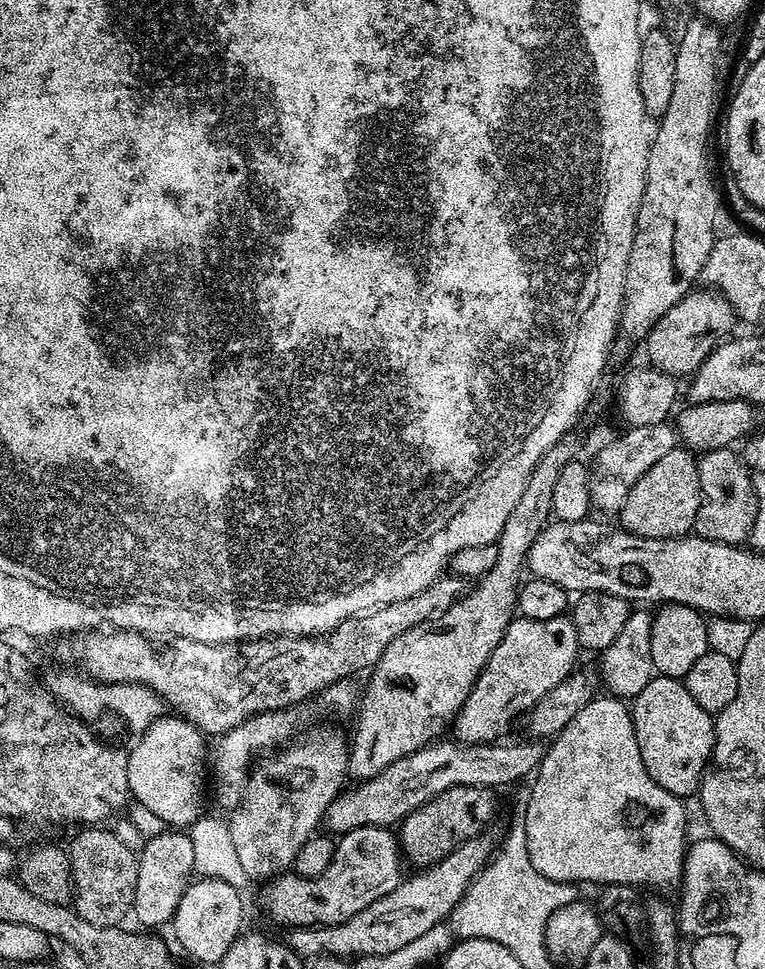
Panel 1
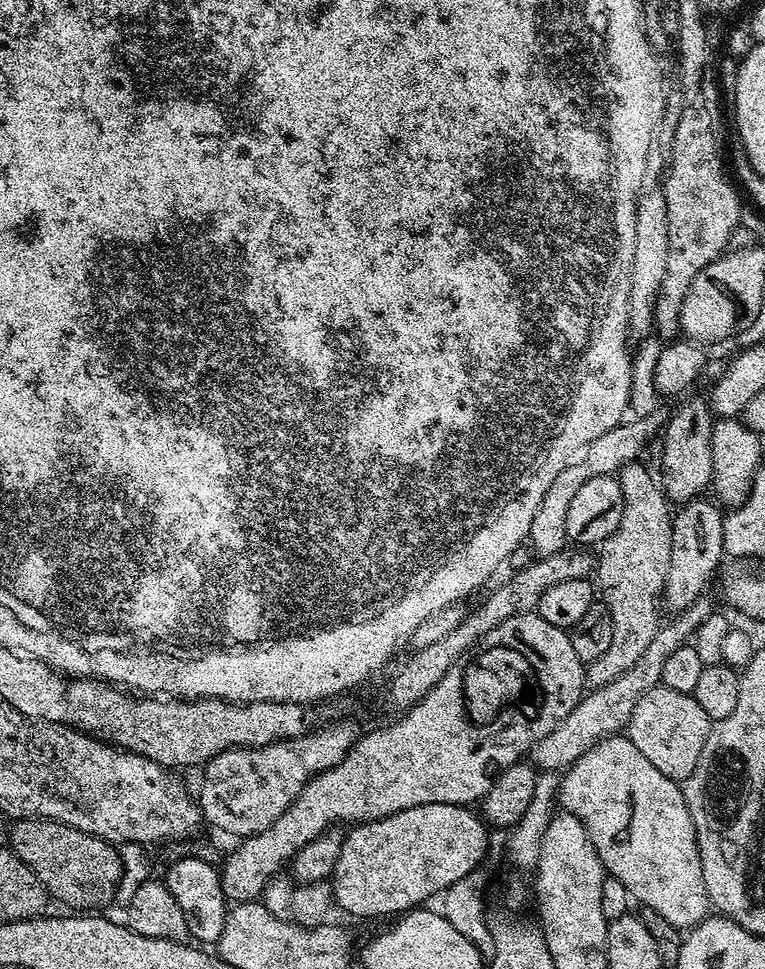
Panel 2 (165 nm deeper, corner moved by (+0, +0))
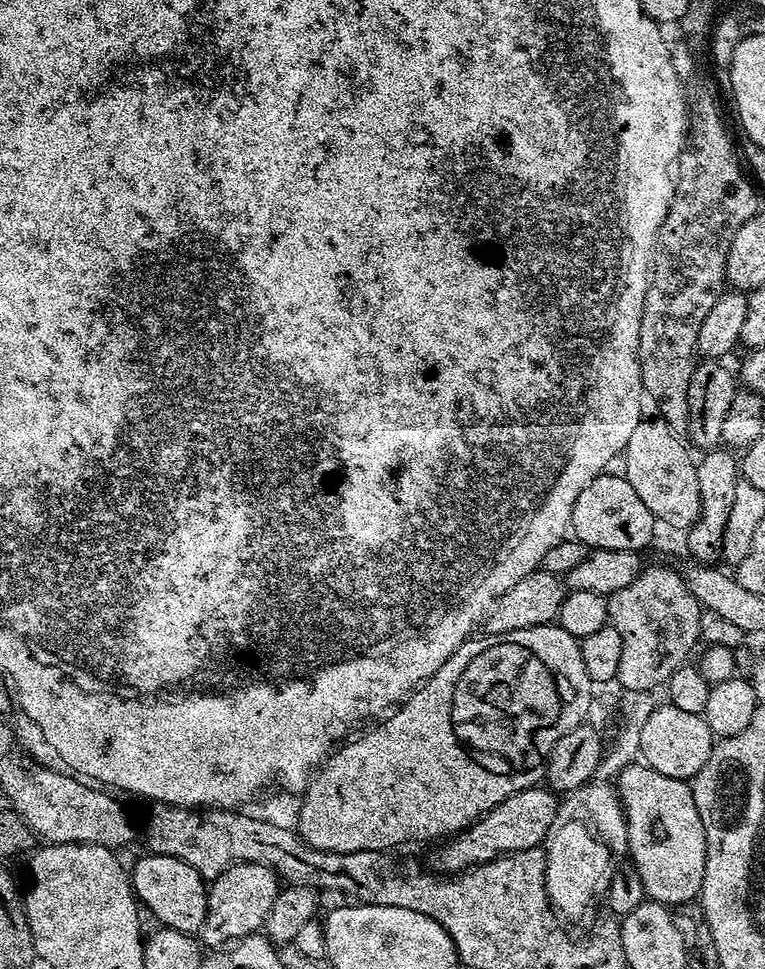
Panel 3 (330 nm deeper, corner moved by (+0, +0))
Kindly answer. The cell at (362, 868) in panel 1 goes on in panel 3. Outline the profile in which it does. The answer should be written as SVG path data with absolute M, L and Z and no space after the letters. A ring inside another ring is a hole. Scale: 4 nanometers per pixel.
M533 786L506 798L496 808L491 808L485 816L475 824L457 832L447 841L448 844L436 860L440 863L439 871L444 874L459 874L487 860L497 860L510 852L521 852L527 848L541 847L550 830L550 822L554 822L554 814L558 807L557 793L547 786Z

